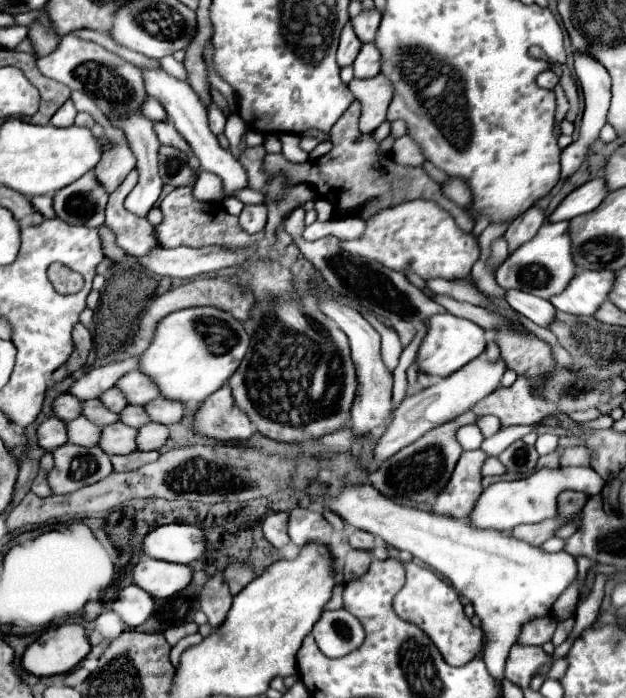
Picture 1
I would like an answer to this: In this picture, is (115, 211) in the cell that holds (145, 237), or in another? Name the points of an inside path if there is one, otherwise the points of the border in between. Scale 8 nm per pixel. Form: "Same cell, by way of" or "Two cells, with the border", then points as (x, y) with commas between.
Same cell, by way of (127, 227)

